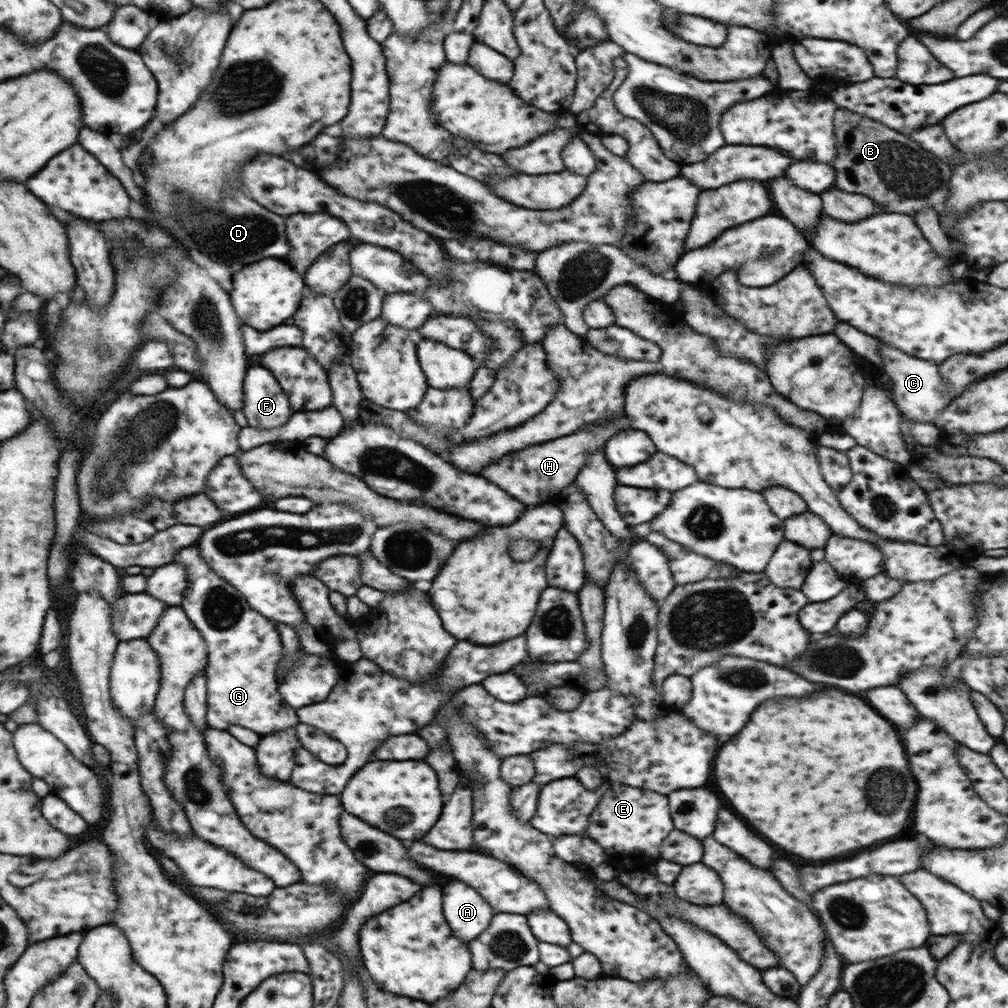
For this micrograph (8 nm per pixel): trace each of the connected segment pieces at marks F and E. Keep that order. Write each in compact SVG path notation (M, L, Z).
M266 368L248 370L244 381L244 406L241 412L248 420L248 426L258 430L271 430L286 424L294 414L288 395Z
M617 781L613 782L609 790L604 792L602 800L592 810L590 824L583 835L592 838L603 848L612 848L622 856L630 856L634 852L642 852L652 858L662 856L664 838L674 830L666 796L651 790L624 786Z

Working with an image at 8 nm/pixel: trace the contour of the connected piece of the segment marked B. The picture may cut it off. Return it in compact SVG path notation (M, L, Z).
M838 109L834 114L836 159L834 187L854 194L864 194L886 213L912 215L922 208L944 210L950 196L948 182L952 166L934 156L917 142L894 132L884 123L864 117L848 109Z

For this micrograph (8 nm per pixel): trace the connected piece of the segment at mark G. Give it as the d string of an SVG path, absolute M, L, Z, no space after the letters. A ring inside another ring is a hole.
M184 548L176 554L174 562L186 564L188 588L184 590L181 605L187 617L195 625L206 641L208 662L205 668L207 686L207 728L227 730L230 726L240 726L256 732L260 736L296 728L296 709L284 702L278 691L276 672L283 657L283 644L275 622L252 609L240 590L216 573L212 566L204 562L198 548Z

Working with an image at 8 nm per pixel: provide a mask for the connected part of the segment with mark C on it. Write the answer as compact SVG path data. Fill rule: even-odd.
M882 342L878 353L883 358L882 372L888 375L892 383L891 398L895 402L899 412L904 413L910 420L921 424L922 422L936 425L936 420L942 410L946 410L948 404L955 400L954 393L948 391L948 385L940 377L940 365L932 361L924 361L910 356Z

